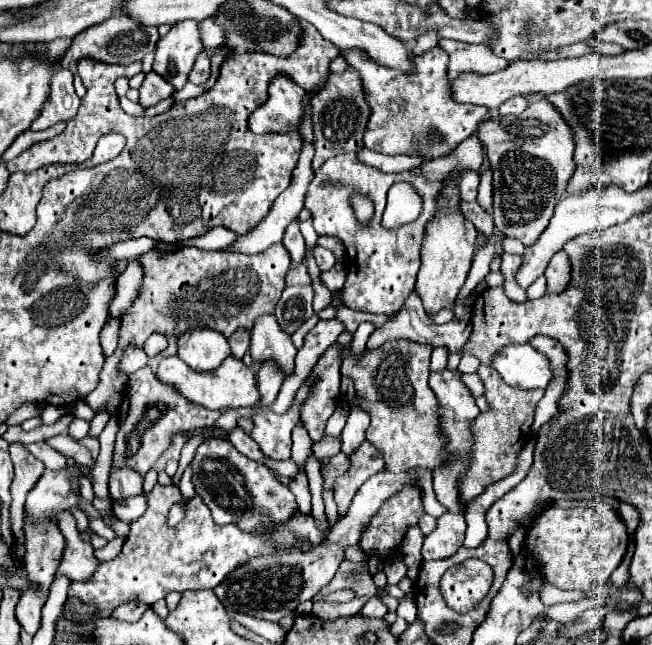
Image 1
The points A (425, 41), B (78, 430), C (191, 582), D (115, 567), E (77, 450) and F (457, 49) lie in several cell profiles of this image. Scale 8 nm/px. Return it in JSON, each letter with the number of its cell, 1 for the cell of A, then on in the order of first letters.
{"A":1,"B":2,"C":3,"D":3,"E":4,"F":5}

